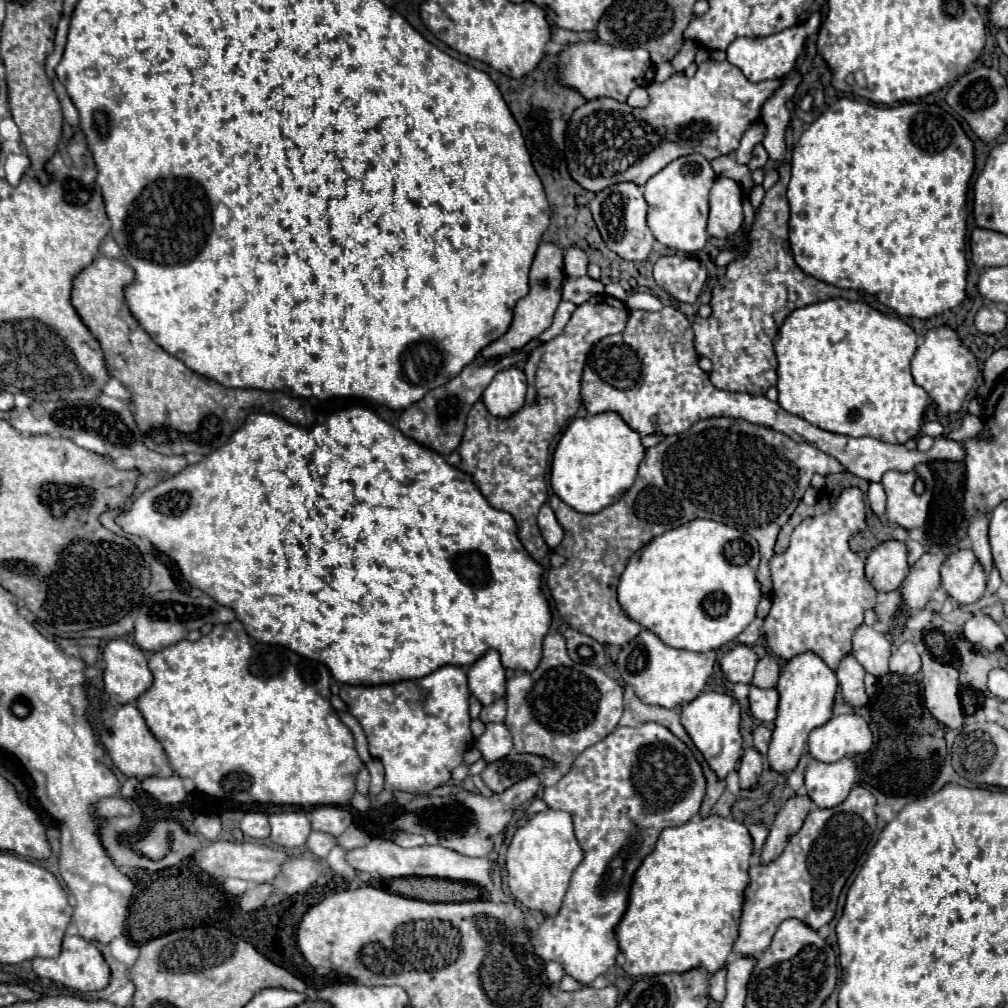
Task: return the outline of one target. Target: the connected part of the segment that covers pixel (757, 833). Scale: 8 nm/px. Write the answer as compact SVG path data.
M752 824L748 829L753 839L754 851L756 851L754 857L758 859L759 851L768 836L768 830L762 824Z

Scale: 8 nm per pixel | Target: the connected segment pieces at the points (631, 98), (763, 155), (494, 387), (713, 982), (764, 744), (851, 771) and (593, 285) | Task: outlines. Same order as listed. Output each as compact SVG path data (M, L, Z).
M638 87L638 89L634 89L630 95L628 95L628 101L626 101L630 107L638 107L638 109L642 109L642 107L646 107L648 103L650 103L650 95L648 95L648 91L644 89L644 87Z
M758 143L756 147L754 147L754 153L752 153L752 161L750 161L750 171L756 171L756 169L764 169L766 167L766 163L768 163L768 153L766 153L766 149L764 149L764 145L762 143Z
M516 367L498 371L482 395L486 409L500 419L508 419L514 413L518 413L524 407L524 399L526 399L526 375L522 369Z
M720 969L718 973L714 973L712 975L712 979L710 979L710 989L708 989L708 993L710 993L710 999L712 1001L716 1001L716 1003L722 1003L724 1001L724 997L726 997L726 969Z
M762 725L756 727L756 731L754 731L754 747L760 751L762 757L766 757L766 753L768 753L770 737L772 737L772 731L770 731L770 729L766 729L766 727L762 727Z
M850 757L834 763L812 759L806 769L806 791L818 807L840 805L856 781L856 765Z
M586 275L586 277L578 277L578 279L568 279L562 289L562 299L582 305L584 301L588 301L590 297L594 297L598 293L604 293L602 281L596 281Z

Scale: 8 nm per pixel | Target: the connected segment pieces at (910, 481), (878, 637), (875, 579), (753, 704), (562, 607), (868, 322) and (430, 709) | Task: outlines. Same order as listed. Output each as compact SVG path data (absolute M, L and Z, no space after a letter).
M920 463L920 467L906 473L884 473L882 485L888 495L886 513L892 523L902 525L906 529L926 525L934 491L934 477L926 463Z
M860 625L852 635L852 651L850 655L874 677L882 677L888 673L890 659L890 643L884 633L874 631L868 625Z
M886 541L870 551L866 577L878 593L896 591L908 573L908 551L902 541Z
M750 687L750 713L758 721L774 721L778 713L780 695L776 689Z
M714 417L694 423L688 431L680 435L664 437L656 447L646 451L646 457L638 469L638 477L634 485L622 495L618 505L608 505L598 513L578 513L576 509L568 507L558 495L550 497L550 507L554 509L560 525L564 527L564 539L556 547L556 553L566 557L566 563L560 569L548 571L548 587L556 601L556 609L572 629L594 637L596 641L608 645L624 645L626 641L634 639L640 633L640 625L626 615L620 607L616 597L616 587L620 575L626 569L628 559L648 545L654 537L662 535L664 531L676 529L696 517L708 517L736 529L750 533L760 545L760 567L758 567L758 581L762 583L762 593L772 593L772 579L770 579L770 559L774 557L774 543L782 529L782 525L794 513L798 501L802 499L804 491L810 487L810 479L814 473L838 473L844 471L842 465L822 453L820 449L796 443L784 433L778 433L770 427L754 425L744 419L730 419L730 417Z
M840 297L824 299L818 303L800 307L786 317L786 321L782 323L782 327L774 339L774 351L776 351L776 359L778 359L778 385L776 385L778 393L780 393L778 403L788 413L804 417L812 425L826 429L826 431L832 431L832 433L842 433L842 435L850 435L850 437L864 437L866 435L866 437L874 437L874 439L884 441L884 443L898 443L900 445L900 443L906 443L910 437L918 435L920 425L922 425L922 413L924 413L924 407L928 403L928 393L920 385L916 385L912 379L910 361L916 353L916 333L902 319L888 315L888 313L880 313L862 301L848 301L848 299L840 299Z
M444 665L434 673L414 679L402 681L392 685L378 685L378 687L352 687L346 685L340 689L340 697L348 705L348 711L360 721L366 737L370 755L378 757L386 771L386 791L408 791L408 793L424 793L432 791L450 781L450 769L462 763L462 755L466 749L472 747L472 733L470 733L470 717L468 717L468 685L466 685L466 671L462 667Z

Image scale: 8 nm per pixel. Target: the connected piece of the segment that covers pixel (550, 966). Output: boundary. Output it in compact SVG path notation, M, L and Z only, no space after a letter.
M546 963L546 975L552 983L560 983L560 979L564 977L564 967L560 963Z

